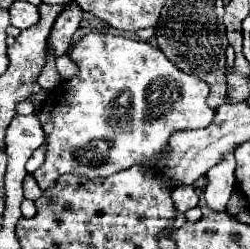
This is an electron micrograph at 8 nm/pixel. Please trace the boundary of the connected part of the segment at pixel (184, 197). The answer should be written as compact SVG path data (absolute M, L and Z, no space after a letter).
M183 183L183 187L175 187L175 191L171 193L171 199L175 203L175 209L181 211L181 213L185 213L187 209L191 209L191 207L197 205L199 197L197 197L193 185L185 185Z

